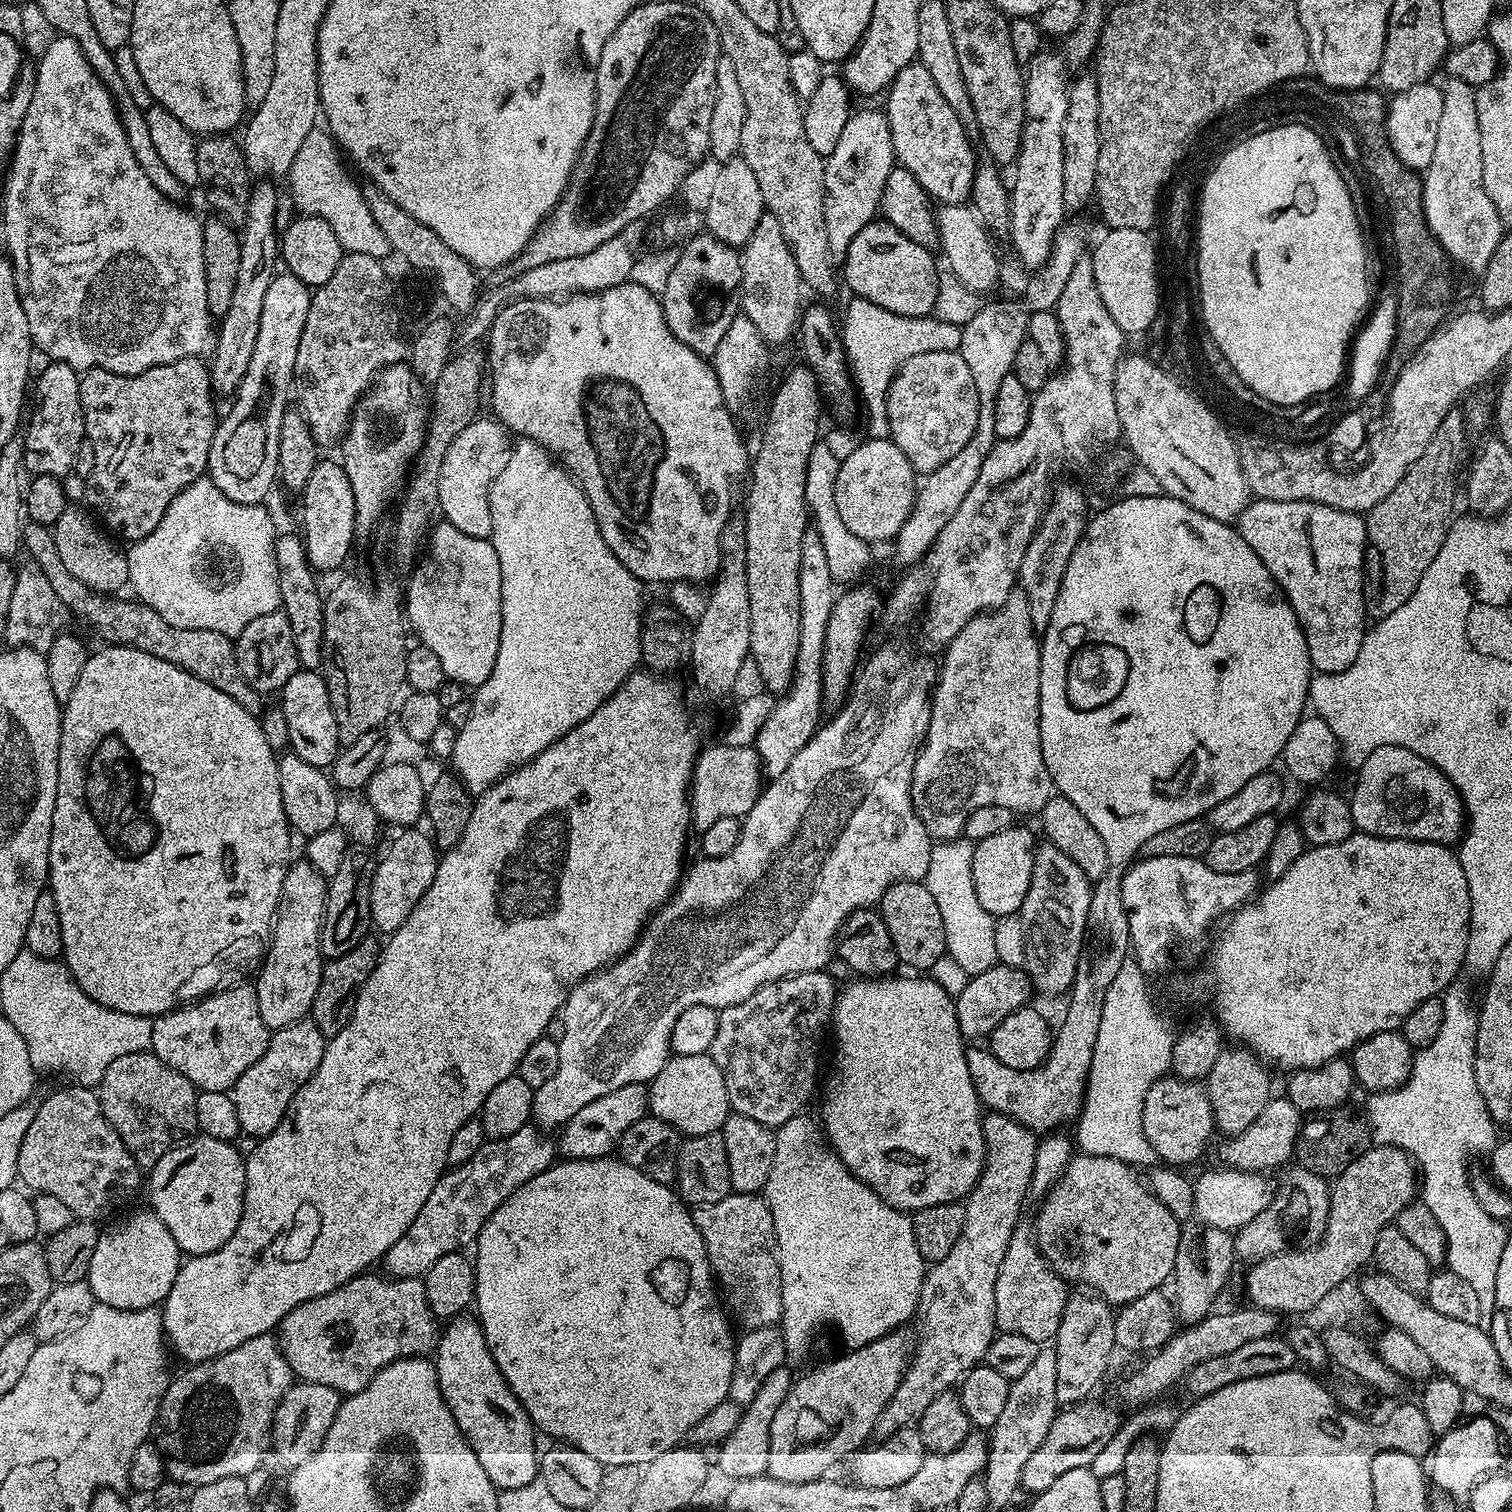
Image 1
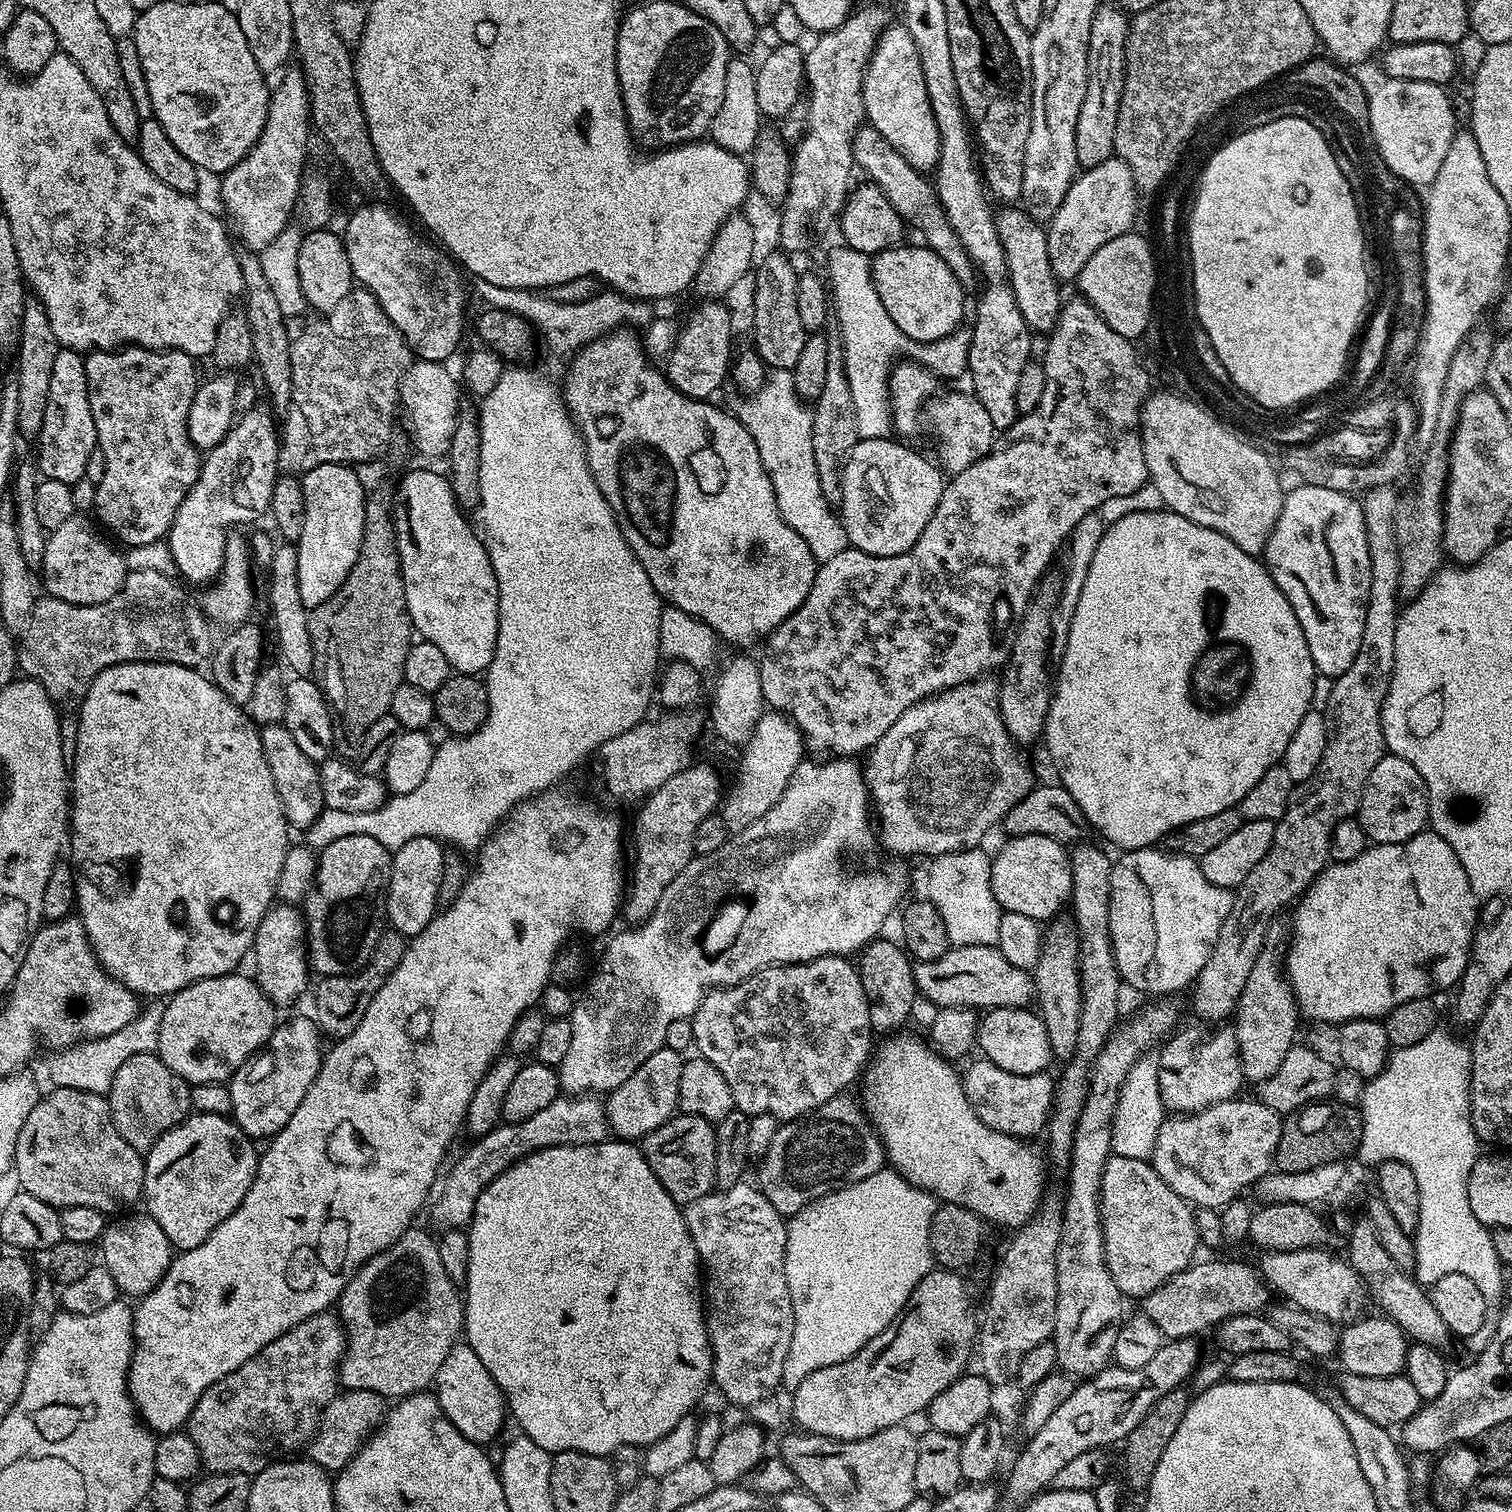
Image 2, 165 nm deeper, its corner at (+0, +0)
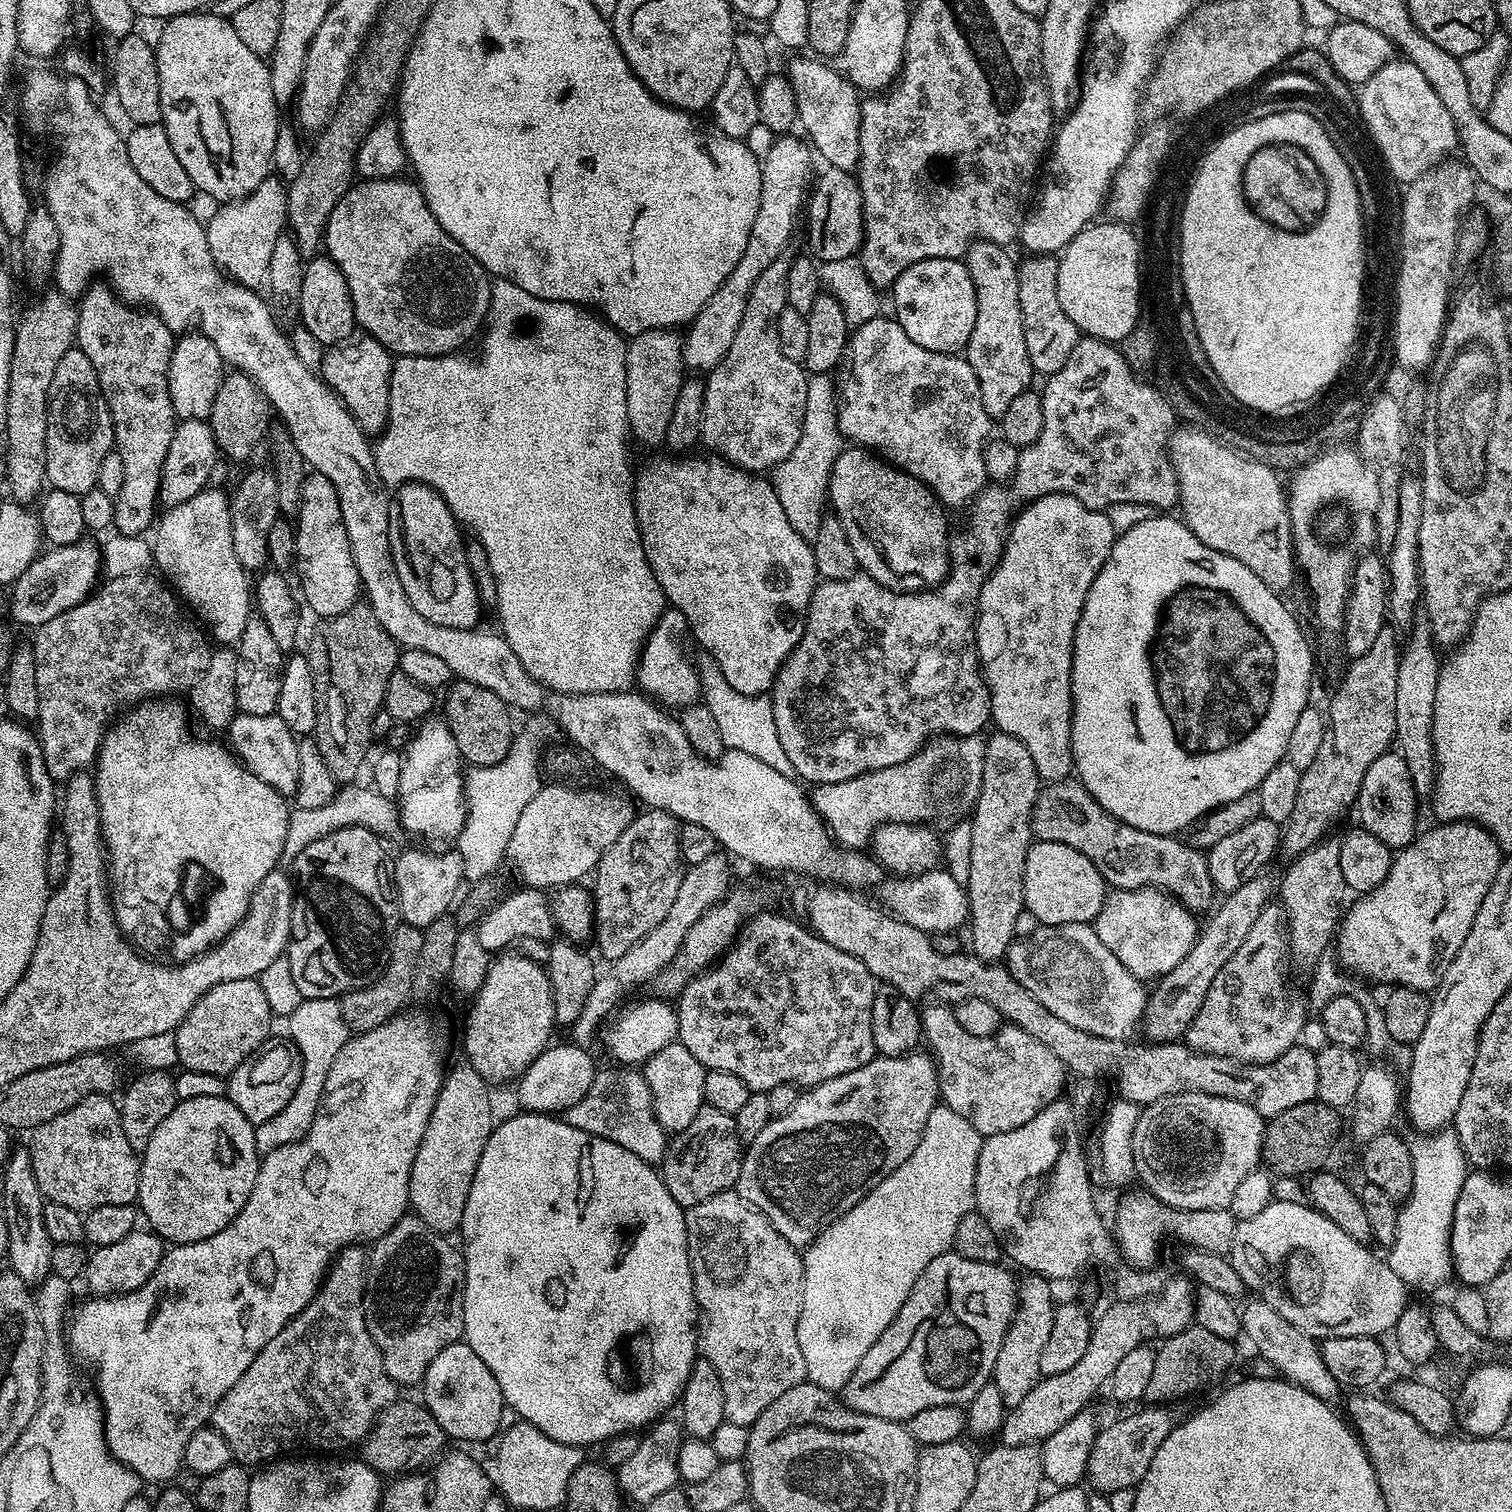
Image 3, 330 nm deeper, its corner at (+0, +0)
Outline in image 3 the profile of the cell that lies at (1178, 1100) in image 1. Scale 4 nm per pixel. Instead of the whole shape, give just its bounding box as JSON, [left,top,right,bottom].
[1186,907,1306,1064]

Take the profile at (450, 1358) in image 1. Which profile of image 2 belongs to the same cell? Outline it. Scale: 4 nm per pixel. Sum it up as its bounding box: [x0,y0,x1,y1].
[434,1342,506,1446]

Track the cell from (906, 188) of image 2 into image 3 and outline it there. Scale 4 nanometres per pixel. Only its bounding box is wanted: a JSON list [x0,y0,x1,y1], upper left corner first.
[786,54,861,172]

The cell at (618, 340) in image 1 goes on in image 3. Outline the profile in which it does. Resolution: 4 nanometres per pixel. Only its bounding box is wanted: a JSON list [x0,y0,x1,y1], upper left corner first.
[632,455,818,696]

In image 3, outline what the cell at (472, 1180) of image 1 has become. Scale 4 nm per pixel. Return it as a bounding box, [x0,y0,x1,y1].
[562,1066,666,1165]

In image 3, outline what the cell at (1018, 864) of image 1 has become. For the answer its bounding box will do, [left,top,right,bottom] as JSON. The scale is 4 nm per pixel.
[1024,840,1106,925]

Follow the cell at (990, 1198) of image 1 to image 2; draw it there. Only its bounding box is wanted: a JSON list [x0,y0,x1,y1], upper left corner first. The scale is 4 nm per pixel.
[962,1058,1053,1138]

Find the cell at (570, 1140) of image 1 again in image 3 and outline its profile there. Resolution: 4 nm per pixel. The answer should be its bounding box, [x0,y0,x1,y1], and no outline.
[642,1042,705,1134]

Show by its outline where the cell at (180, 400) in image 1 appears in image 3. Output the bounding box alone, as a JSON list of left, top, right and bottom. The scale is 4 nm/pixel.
[76,287,178,536]

